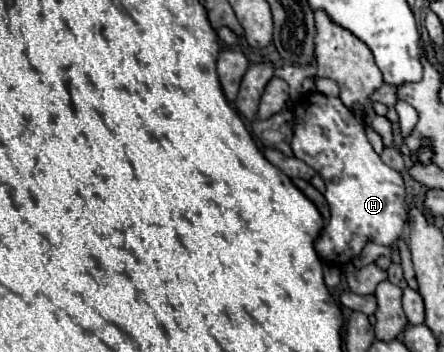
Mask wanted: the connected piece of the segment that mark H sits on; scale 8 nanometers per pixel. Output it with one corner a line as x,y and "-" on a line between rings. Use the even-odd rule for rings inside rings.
320,92
304,96
294,108
294,118
292,152
322,176
326,184
324,198
330,206
330,222
314,242
318,256
324,262
346,266
360,256
370,238
382,246
396,244
406,224
404,180
374,152
362,120
340,98

